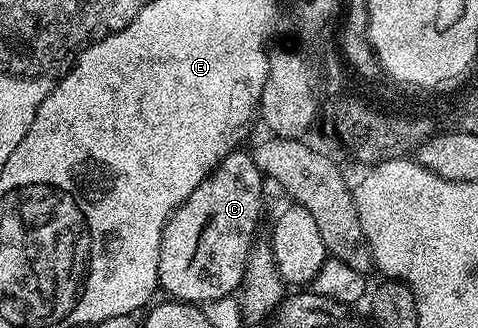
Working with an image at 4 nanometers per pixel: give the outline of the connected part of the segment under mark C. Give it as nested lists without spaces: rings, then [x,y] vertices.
[[[237,148],[216,165],[190,192],[190,196],[181,206],[176,207],[168,218],[162,232],[162,244],[158,256],[159,289],[165,290],[165,295],[181,302],[203,304],[219,298],[235,295],[244,281],[246,264],[257,237],[256,229],[260,226],[260,213],[264,210],[266,195],[264,193],[265,177],[254,164],[251,153],[247,149]]]

